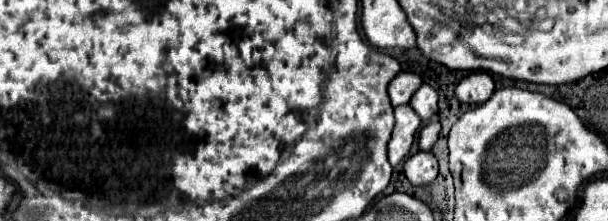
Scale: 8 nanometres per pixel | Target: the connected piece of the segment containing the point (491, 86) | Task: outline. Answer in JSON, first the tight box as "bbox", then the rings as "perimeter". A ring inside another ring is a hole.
{"bbox":[455,72,495,104],"perimeter":[[[473,72],[457,84],[455,96],[459,98],[459,102],[465,102],[465,104],[483,104],[493,94],[493,90],[495,90],[495,82],[491,74]]]}

